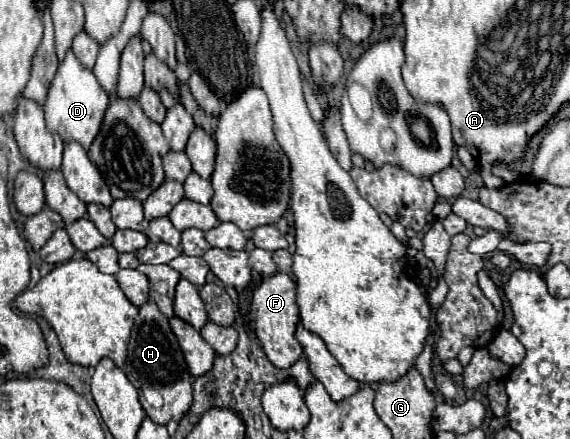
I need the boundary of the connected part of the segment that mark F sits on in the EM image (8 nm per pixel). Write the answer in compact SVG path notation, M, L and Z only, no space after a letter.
M274 273L254 291L251 312L255 320L256 337L260 339L268 359L280 369L288 369L290 365L294 365L302 357L302 345L294 337L300 323L296 307L296 283L286 273Z

